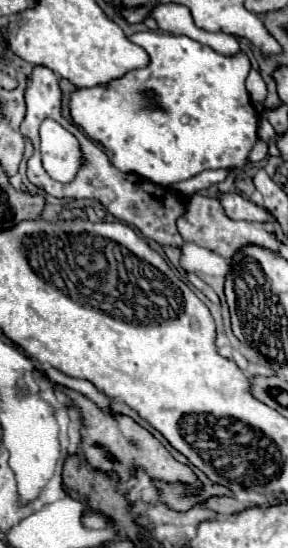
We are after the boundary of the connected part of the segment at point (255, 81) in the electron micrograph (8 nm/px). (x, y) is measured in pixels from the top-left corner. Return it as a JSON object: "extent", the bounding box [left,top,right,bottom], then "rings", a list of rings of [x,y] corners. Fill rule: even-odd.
{"extent":[247,71,267,103],"rings":[[[251,71],[249,73],[249,77],[247,77],[247,91],[249,91],[249,95],[251,95],[251,99],[255,103],[263,103],[265,101],[267,87],[265,87],[265,81],[259,75],[259,71]]]}

